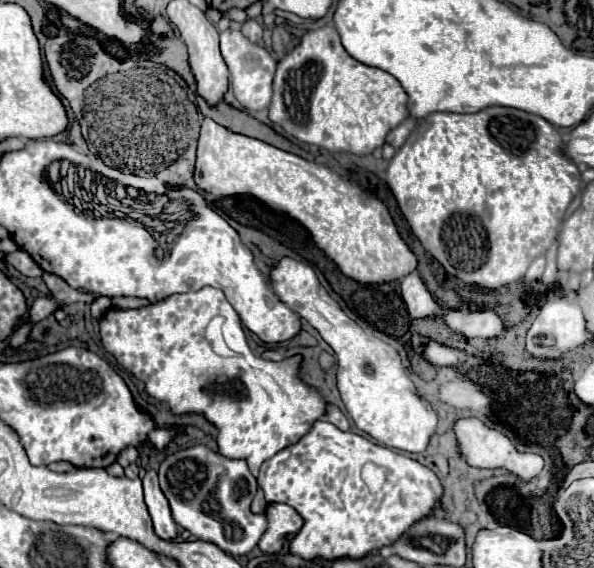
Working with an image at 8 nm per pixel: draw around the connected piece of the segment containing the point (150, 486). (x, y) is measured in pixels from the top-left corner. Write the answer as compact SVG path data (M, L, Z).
M153 469L147 471L147 475L143 479L143 489L145 489L145 503L147 503L149 513L153 517L153 527L167 527L167 539L175 539L177 523L173 521L169 501L163 495L163 491L159 487L157 473Z

